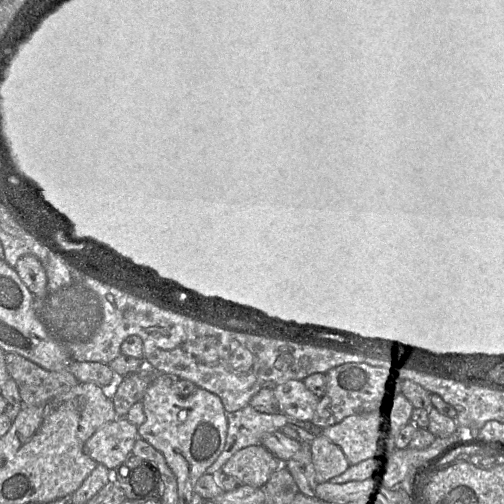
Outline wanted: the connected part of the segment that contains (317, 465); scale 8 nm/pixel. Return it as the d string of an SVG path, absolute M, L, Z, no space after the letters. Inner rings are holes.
M323 435L316 437L310 448L317 484L329 482L350 466L341 448Z

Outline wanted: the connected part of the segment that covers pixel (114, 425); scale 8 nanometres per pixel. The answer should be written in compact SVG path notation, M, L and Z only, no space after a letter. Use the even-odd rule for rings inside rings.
M126 418L105 423L84 444L86 455L114 471L132 454L138 427Z

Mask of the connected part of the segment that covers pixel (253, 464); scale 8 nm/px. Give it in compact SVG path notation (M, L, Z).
M251 445L236 452L222 467L239 485L263 488L283 463L263 445Z

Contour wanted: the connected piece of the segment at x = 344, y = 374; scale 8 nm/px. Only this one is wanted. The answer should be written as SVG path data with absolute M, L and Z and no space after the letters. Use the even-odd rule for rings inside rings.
M345 363L325 374L326 393L319 400L310 421L321 429L335 425L354 414L379 411L407 396L412 388L412 380L404 373L365 363Z

